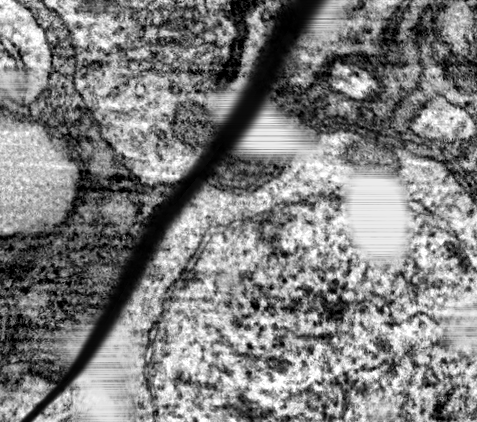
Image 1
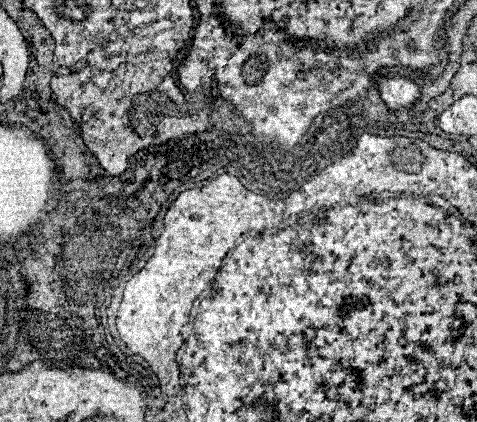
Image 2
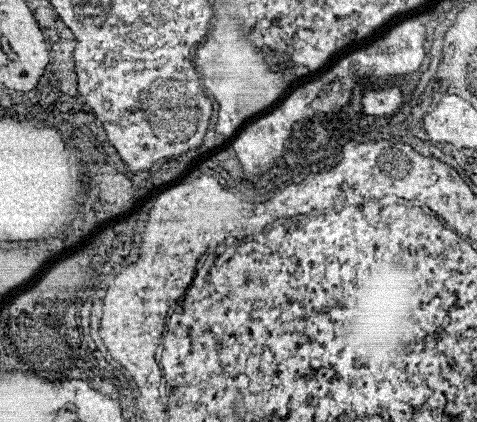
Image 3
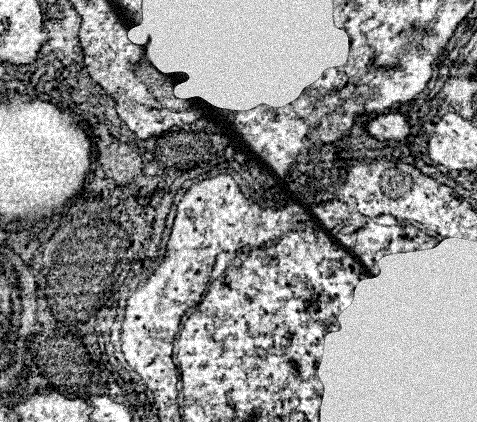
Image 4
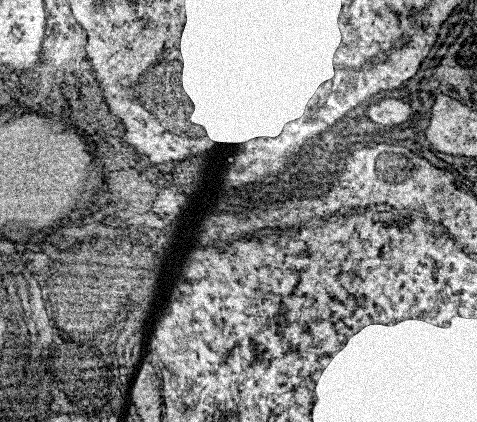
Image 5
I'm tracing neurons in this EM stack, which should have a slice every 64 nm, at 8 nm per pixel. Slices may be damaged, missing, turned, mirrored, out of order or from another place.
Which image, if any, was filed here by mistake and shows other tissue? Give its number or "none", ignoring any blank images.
none

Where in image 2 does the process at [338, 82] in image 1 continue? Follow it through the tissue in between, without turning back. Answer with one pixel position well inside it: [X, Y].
[397, 93]

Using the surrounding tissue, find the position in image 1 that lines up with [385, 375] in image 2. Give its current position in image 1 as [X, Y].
[365, 382]

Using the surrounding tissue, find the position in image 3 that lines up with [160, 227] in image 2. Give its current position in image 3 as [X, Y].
[137, 227]

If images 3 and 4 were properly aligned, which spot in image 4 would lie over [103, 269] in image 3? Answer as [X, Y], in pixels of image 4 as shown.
[121, 276]

